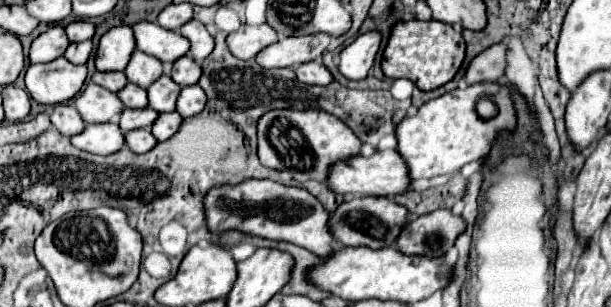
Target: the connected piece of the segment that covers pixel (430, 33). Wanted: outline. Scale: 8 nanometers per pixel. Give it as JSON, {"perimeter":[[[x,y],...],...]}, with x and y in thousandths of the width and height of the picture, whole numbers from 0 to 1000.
{"perimeter":[[[668,65],[668,72],[651,72],[642,91],[642,117],[628,163],[625,228],[642,261],[668,254],[678,267],[681,287],[704,300],[727,280],[746,248],[746,235],[759,202],[759,182],[763,182],[763,143],[756,104],[746,98],[743,85],[717,65],[704,72]]]}

